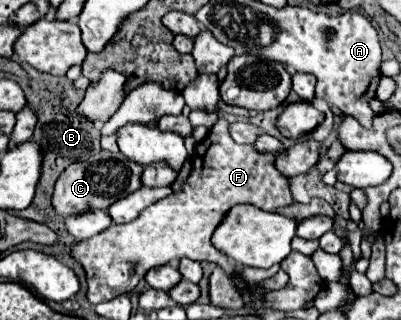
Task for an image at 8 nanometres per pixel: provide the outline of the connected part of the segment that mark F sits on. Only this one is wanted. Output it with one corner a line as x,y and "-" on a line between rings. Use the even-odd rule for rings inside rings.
218,120
208,136
196,146
192,170
182,190
144,208
136,220
128,224
110,224
92,240
72,246
72,256
84,266
88,276
88,300
100,304
130,292
146,276
150,268
168,264
172,258
190,258
196,262
214,262
228,276
236,274
232,260
214,252
210,236
224,220
226,212
236,204
252,204
260,210
276,210
294,202
290,180
274,166
274,154
260,154
252,146
240,146
228,136
228,122

